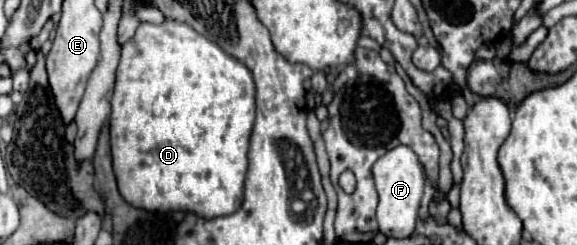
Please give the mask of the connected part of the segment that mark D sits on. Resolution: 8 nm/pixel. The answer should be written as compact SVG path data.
M163 21L159 25L155 23L141 23L129 39L121 47L121 59L117 65L115 73L115 93L111 97L111 117L109 117L109 127L111 127L111 153L113 153L113 171L117 177L119 191L123 199L145 211L185 211L185 213L195 213L197 217L205 219L205 193L207 197L215 197L215 217L231 215L235 213L241 203L243 203L243 181L247 173L247 149L249 149L249 135L253 129L253 119L255 119L255 87L253 87L253 77L249 69L221 51L217 43L205 39L203 35L197 35L193 27L187 23L177 23L177 21Z

